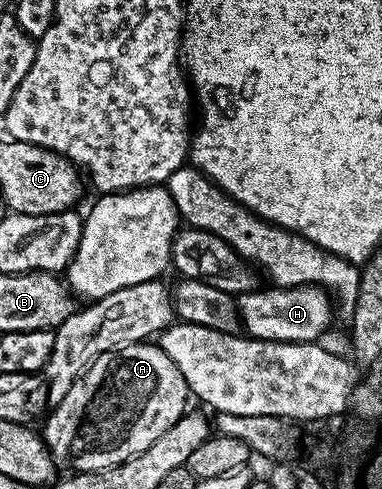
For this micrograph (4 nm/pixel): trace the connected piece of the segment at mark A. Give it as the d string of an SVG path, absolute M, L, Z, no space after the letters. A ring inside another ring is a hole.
M160 344L128 345L95 359L95 363L91 363L85 374L73 384L71 391L63 395L61 402L52 406L51 412L44 418L45 445L53 454L54 462L58 466L66 465L69 468L66 470L73 473L103 471L103 467L115 467L147 451L147 447L151 447L151 443L155 443L163 431L185 416L188 401L191 401L189 385L179 367L175 367L175 363L171 363L168 355L162 351Z

